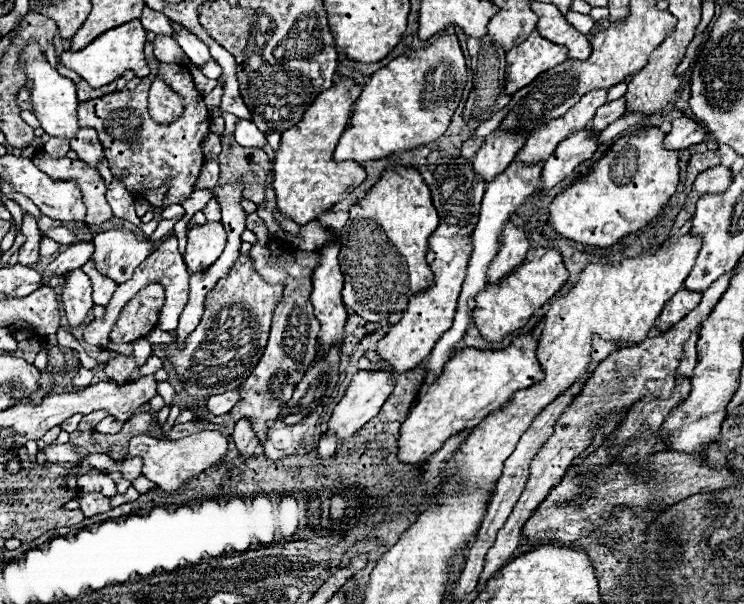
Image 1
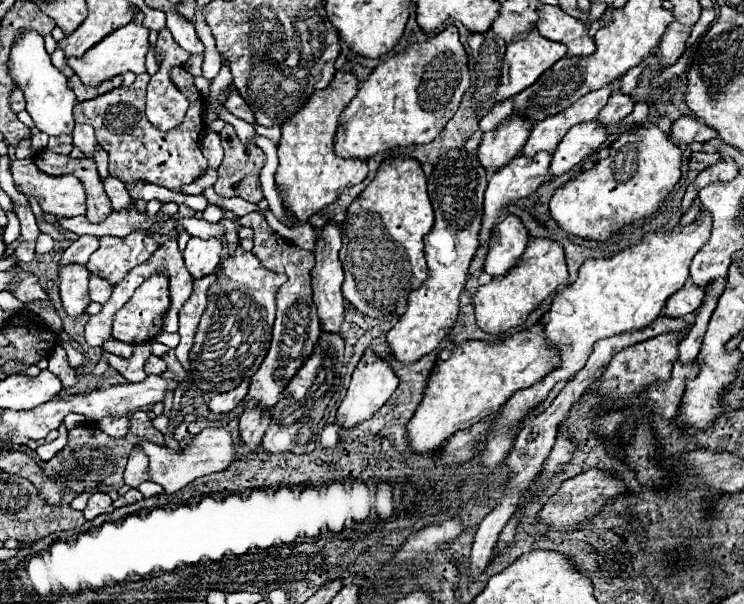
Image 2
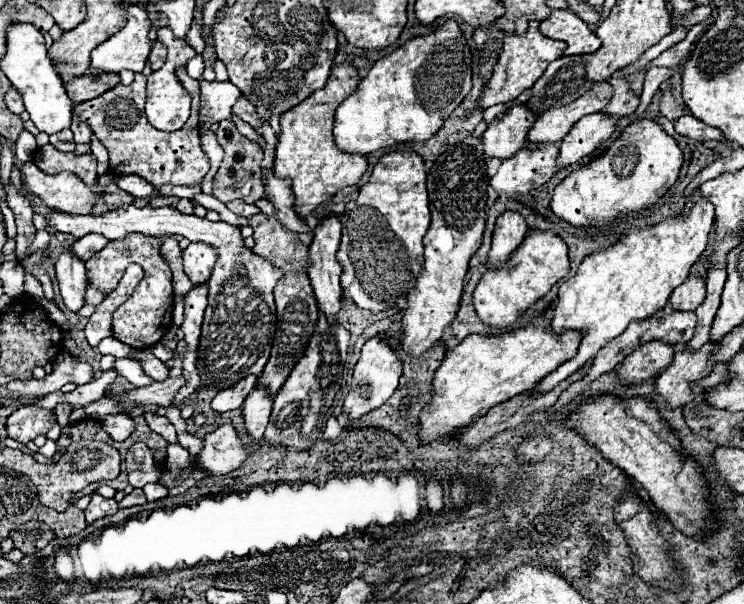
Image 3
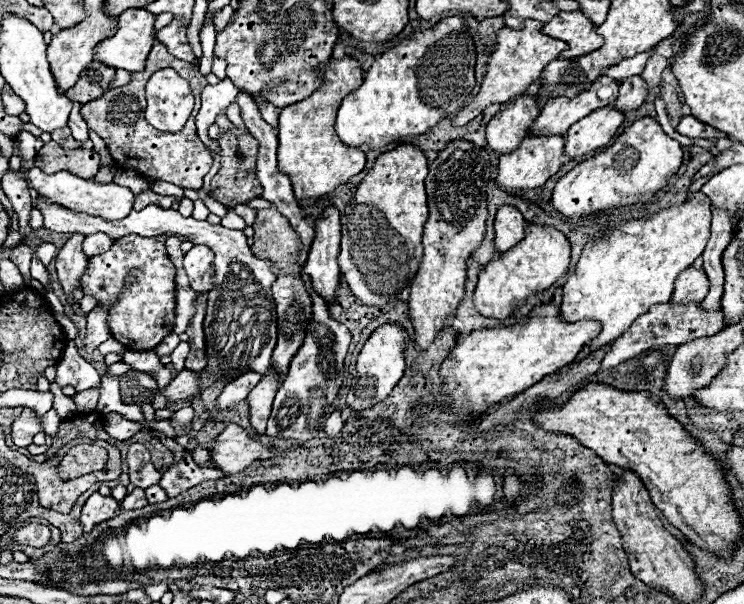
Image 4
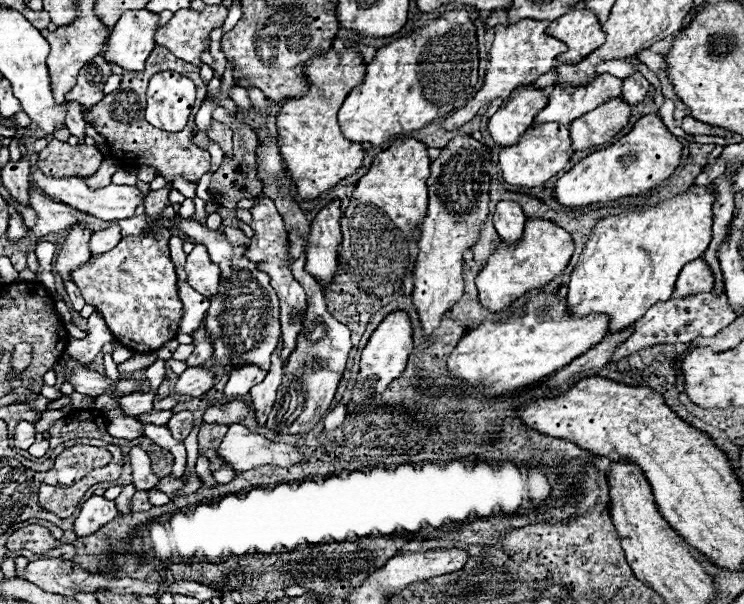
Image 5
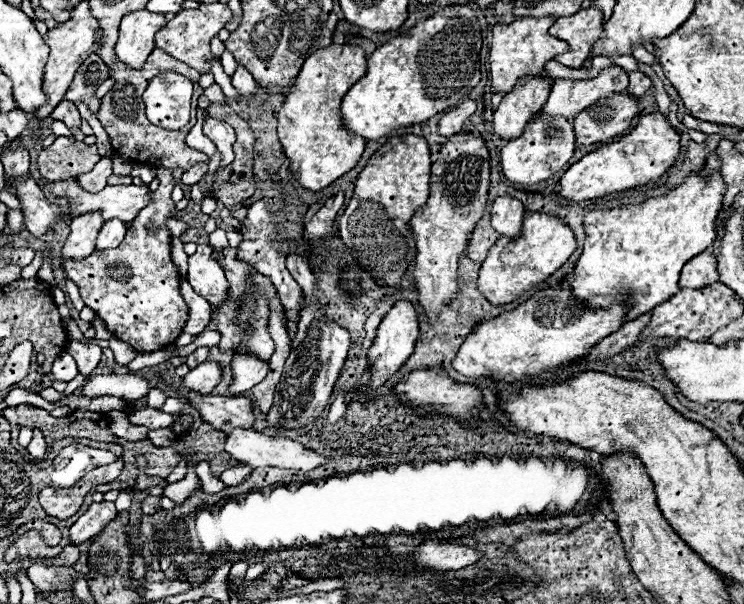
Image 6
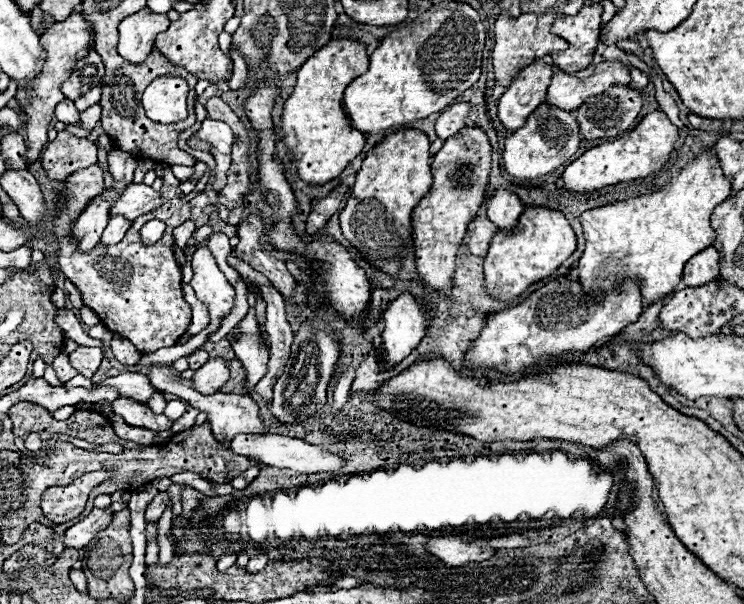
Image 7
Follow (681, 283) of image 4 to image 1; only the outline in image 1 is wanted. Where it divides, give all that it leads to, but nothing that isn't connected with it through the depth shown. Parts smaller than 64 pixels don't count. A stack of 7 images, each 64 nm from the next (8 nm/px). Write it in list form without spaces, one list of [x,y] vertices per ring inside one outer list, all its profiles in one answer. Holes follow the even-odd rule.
[[[676,292],[676,296],[672,296],[672,300],[666,302],[660,318],[658,318],[658,330],[666,332],[670,326],[674,326],[676,322],[680,322],[690,310],[696,308],[696,304],[700,304],[702,294],[700,292]]]

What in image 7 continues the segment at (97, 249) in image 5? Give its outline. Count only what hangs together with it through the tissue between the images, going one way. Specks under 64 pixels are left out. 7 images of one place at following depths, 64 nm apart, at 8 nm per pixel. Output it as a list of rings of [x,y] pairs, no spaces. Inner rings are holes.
[[[112,216],[100,242],[102,244],[118,244],[124,238],[124,234],[130,230],[130,226],[132,226],[132,220],[124,218],[124,216]]]

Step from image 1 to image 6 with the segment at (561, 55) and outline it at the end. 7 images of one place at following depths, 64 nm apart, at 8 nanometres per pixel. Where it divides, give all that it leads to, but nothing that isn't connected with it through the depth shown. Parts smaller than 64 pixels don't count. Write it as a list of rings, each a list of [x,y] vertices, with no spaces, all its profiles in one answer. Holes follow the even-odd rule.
[[[526,16],[510,24],[502,24],[502,22],[494,24],[494,30],[492,30],[494,38],[492,38],[492,48],[490,48],[490,76],[492,76],[494,92],[502,92],[502,94],[510,92],[520,76],[540,74],[544,66],[548,64],[548,60],[552,60],[556,54],[568,52],[568,44],[548,34],[548,28],[554,22],[556,18],[552,16],[544,16],[544,18]],[[466,100],[466,102],[458,104],[456,108],[448,110],[448,112],[440,118],[440,122],[438,122],[438,132],[440,132],[440,136],[450,138],[450,136],[458,134],[458,132],[464,128],[464,122],[466,122],[474,112],[476,112],[476,102],[474,102],[474,100]]]

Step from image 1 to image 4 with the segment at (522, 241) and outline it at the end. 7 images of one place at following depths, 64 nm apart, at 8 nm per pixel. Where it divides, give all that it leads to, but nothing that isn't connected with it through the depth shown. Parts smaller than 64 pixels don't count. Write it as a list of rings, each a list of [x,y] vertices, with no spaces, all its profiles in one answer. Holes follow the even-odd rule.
[[[510,204],[500,206],[494,220],[496,250],[506,252],[508,248],[516,246],[524,238],[524,226],[526,226],[526,220],[516,206],[510,206]]]

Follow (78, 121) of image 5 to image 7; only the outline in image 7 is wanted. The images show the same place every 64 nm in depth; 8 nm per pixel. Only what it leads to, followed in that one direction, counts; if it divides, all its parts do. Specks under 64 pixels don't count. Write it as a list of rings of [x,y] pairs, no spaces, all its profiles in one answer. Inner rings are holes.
[[[66,98],[66,100],[62,100],[62,102],[56,106],[56,120],[64,122],[64,124],[74,124],[74,122],[80,120],[78,110],[76,110],[76,106],[74,106],[72,100]]]

